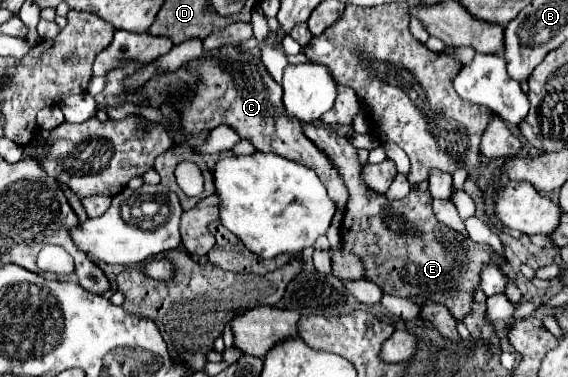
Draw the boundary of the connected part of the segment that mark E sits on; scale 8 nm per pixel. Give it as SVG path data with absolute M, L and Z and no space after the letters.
M304 125L302 129L306 137L326 153L348 187L342 235L346 249L354 251L364 261L368 281L374 281L388 295L424 295L432 301L440 301L450 309L454 319L464 319L472 309L474 289L480 285L480 269L484 263L492 263L492 247L474 243L442 225L432 213L428 191L412 187L404 199L396 201L372 191L362 179L364 165L358 161L358 151L346 137L324 129L324 125Z

